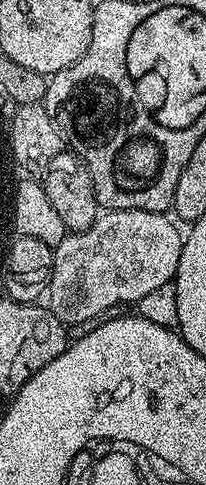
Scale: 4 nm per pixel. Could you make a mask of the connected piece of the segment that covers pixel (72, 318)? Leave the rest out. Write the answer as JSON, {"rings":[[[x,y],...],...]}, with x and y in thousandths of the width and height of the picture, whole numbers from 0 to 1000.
{"rings":[[[510,433],[476,439],[442,470],[320,480],[311,495],[257,509],[257,559],[228,600],[228,637],[320,674],[354,676],[388,664],[447,666],[563,641],[549,639],[563,631],[607,631],[621,623],[626,629],[660,627],[694,619],[694,610],[714,610],[714,602],[752,602],[752,594],[791,594],[791,586],[840,581],[869,553],[888,497],[883,476],[859,476],[854,464],[864,460],[801,437]]]}

